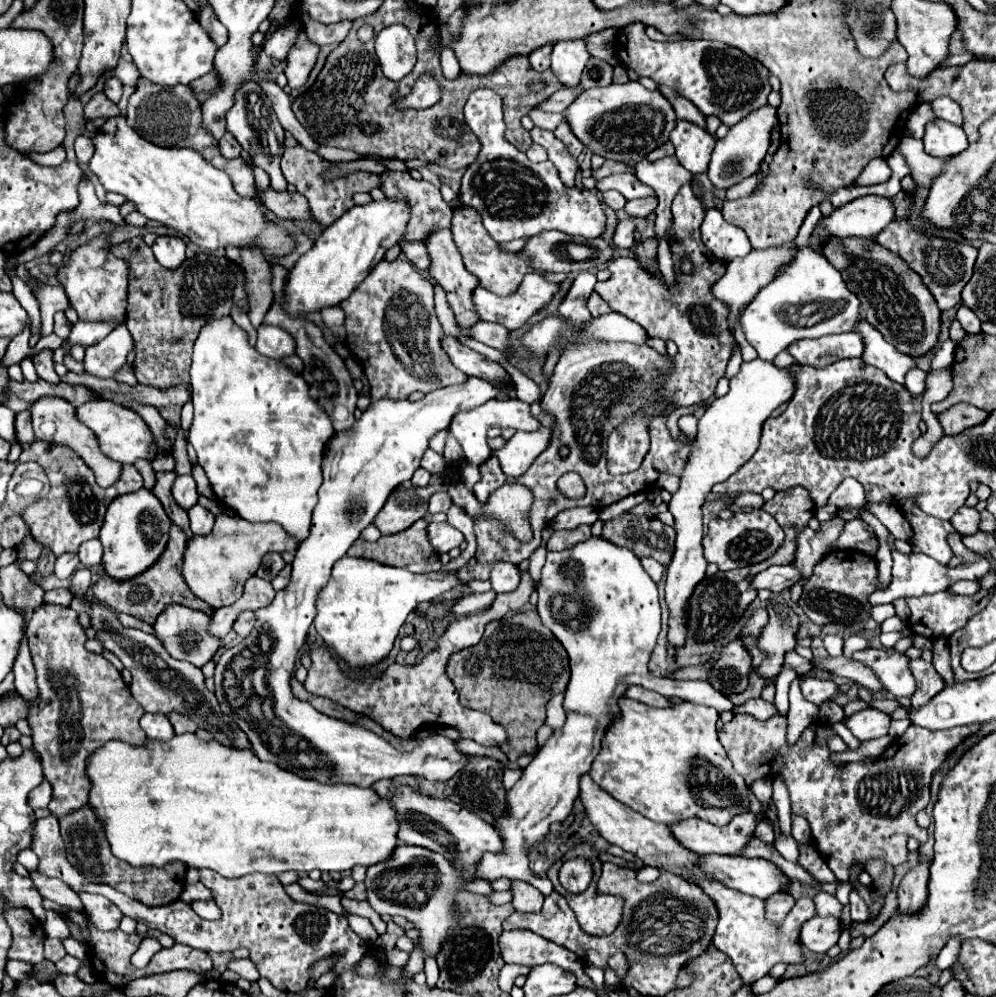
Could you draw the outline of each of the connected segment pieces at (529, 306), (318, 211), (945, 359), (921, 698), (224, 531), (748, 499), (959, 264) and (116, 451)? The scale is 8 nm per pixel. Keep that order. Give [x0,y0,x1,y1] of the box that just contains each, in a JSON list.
[[474,273,560,331],[282,145,382,227],[932,339,956,371],[910,659,946,709],[184,515,296,609],[734,492,765,509],[872,191,978,311],[76,401,158,465]]

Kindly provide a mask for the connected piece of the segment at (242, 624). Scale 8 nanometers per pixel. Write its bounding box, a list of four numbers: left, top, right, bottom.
[234,611,254,637]

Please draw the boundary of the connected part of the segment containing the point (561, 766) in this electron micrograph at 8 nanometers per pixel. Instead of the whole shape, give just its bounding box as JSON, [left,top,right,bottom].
[476,537,734,896]

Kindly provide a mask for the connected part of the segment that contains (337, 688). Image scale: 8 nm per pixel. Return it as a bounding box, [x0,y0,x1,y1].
[304,573,534,747]

